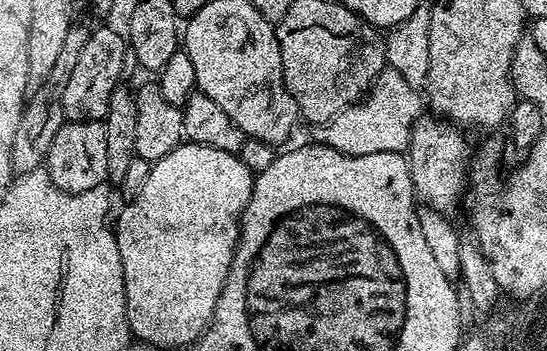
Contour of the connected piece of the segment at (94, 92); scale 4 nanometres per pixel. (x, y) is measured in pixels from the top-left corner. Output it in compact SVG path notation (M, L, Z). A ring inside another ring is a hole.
M94 29L87 34L85 47L81 47L81 55L77 64L69 74L69 83L65 83L63 96L63 115L67 121L103 121L109 107L109 97L115 88L121 85L124 76L121 59L125 59L125 51L129 48L124 34L115 29Z

